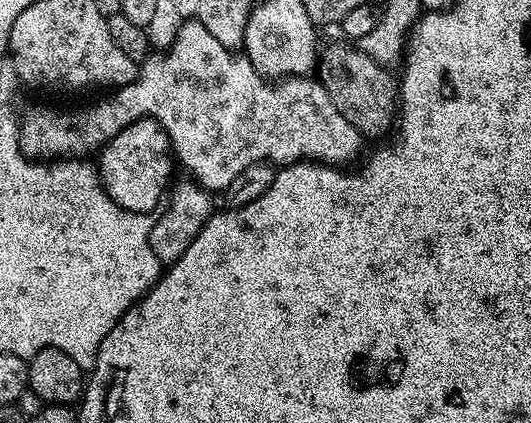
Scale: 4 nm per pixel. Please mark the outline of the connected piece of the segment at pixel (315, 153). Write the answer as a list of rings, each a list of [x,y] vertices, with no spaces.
[[[186,21],[179,29],[179,34],[175,36],[173,44],[166,46],[162,51],[155,51],[148,56],[147,60],[142,62],[141,68],[138,70],[134,81],[130,81],[127,85],[120,85],[114,90],[112,97],[107,97],[104,101],[95,101],[88,109],[83,109],[80,113],[67,113],[63,117],[63,113],[59,109],[31,109],[21,117],[19,126],[19,142],[23,144],[23,152],[32,159],[79,159],[83,153],[94,154],[96,150],[107,144],[109,139],[113,139],[113,135],[117,135],[127,125],[132,125],[134,121],[139,121],[142,117],[152,117],[161,128],[167,133],[167,138],[171,140],[171,147],[174,156],[188,169],[190,180],[201,186],[202,189],[208,191],[225,191],[229,187],[229,183],[233,183],[233,179],[237,179],[237,175],[241,175],[241,171],[245,171],[245,167],[249,167],[258,161],[270,161],[272,163],[294,163],[296,161],[314,161],[324,165],[334,165],[336,167],[346,166],[347,161],[351,161],[359,153],[359,148],[365,143],[365,137],[359,133],[357,127],[353,127],[352,123],[337,111],[336,104],[329,97],[321,81],[306,77],[288,77],[286,79],[275,79],[270,83],[268,78],[263,77],[253,67],[253,63],[245,55],[236,54],[230,49],[226,49],[224,45],[219,43],[217,39],[209,33],[209,31],[200,23],[200,21]]]

